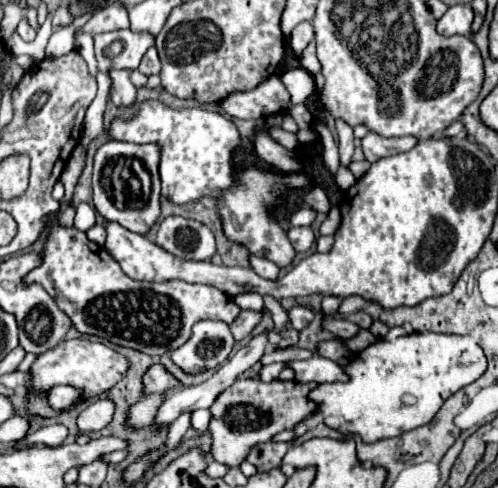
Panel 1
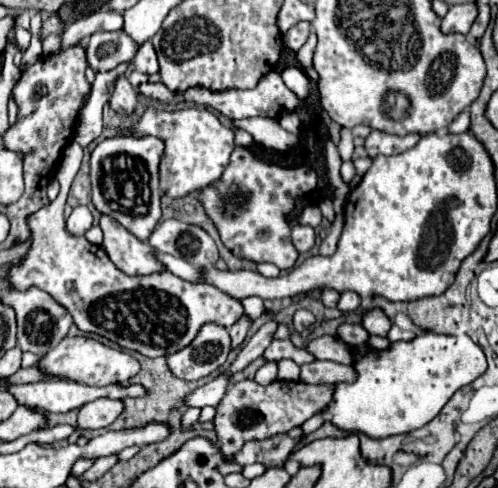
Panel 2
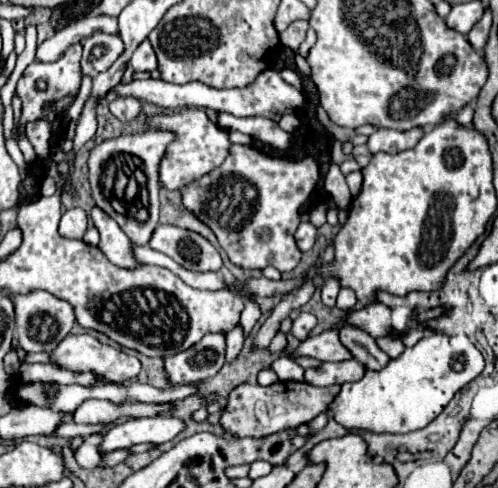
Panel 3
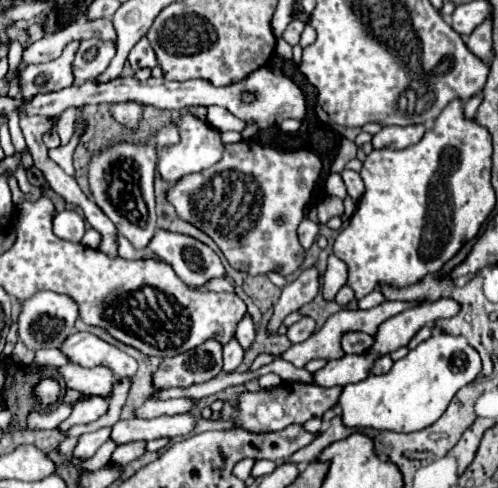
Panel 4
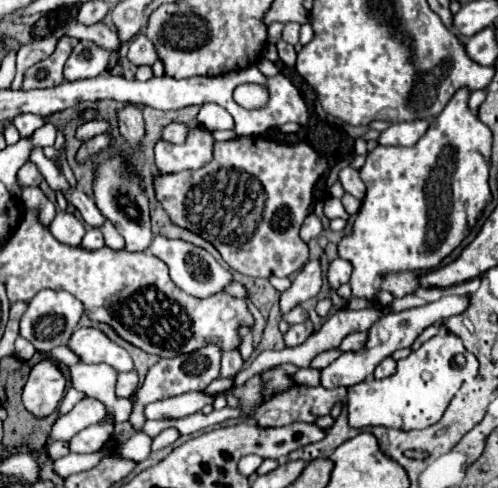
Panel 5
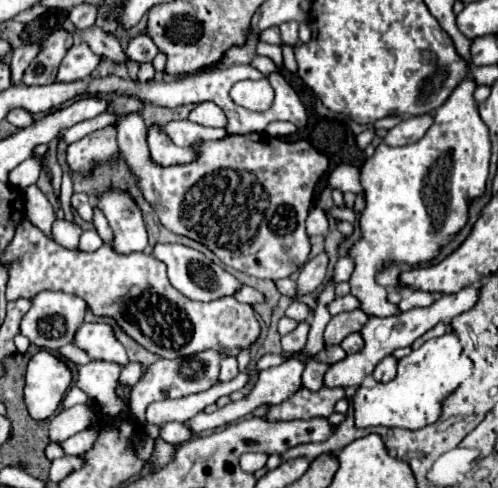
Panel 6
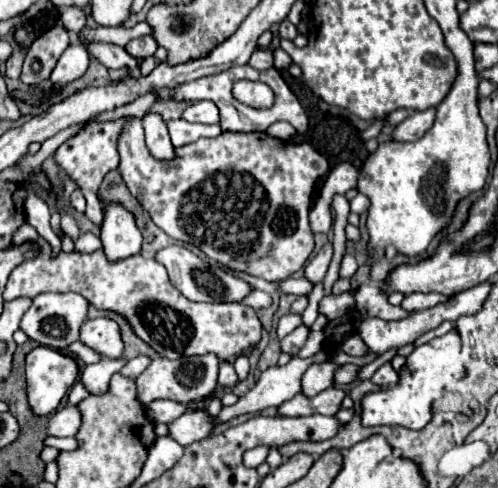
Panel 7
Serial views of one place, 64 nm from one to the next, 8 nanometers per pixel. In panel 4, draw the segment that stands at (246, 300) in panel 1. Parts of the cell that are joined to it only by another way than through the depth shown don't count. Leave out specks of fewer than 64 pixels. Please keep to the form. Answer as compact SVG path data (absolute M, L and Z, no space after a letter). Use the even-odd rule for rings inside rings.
M246 312L244 318L240 320L240 324L236 328L236 338L240 340L242 348L250 348L250 344L254 342L254 322L252 322L250 312Z

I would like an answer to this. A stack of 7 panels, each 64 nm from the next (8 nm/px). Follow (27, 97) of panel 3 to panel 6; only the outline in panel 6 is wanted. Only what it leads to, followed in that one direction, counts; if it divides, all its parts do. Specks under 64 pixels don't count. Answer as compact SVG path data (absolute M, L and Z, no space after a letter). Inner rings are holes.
M66 30L54 32L46 42L40 52L40 56L26 68L24 72L24 84L26 86L38 86L38 84L54 84L56 82L56 72L66 56L68 48L74 44L74 38Z

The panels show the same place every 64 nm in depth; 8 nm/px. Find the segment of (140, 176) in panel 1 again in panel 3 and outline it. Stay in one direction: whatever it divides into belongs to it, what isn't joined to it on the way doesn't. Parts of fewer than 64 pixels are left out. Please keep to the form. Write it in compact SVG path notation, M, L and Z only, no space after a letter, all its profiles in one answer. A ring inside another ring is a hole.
M146 130L142 134L118 136L112 140L100 142L90 152L90 184L92 184L92 198L98 208L102 208L108 216L112 216L126 236L138 244L148 244L154 228L158 226L158 164L164 156L164 148L174 140L172 132L160 130Z

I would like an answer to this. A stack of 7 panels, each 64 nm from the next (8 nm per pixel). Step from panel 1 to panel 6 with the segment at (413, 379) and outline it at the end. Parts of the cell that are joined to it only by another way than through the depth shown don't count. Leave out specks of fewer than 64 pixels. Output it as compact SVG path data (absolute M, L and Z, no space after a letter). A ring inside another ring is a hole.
M454 332L424 342L410 356L398 360L398 374L390 382L374 386L358 386L352 396L356 428L388 426L420 430L434 424L442 414L442 402L460 386L462 380L472 376L472 360L462 354L462 344Z

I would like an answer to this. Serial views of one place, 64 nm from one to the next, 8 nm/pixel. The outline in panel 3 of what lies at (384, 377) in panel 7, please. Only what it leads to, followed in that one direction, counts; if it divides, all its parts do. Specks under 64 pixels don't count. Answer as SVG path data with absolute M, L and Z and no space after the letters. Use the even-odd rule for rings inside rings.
M344 326L344 328L340 330L340 340L342 340L342 344L352 352L352 356L354 356L358 362L362 362L366 368L372 366L372 370L380 370L380 368L384 368L384 364L388 364L388 360L390 360L388 354L384 354L384 352L376 346L374 338L372 338L368 332L364 332L364 330L356 328L356 326Z

